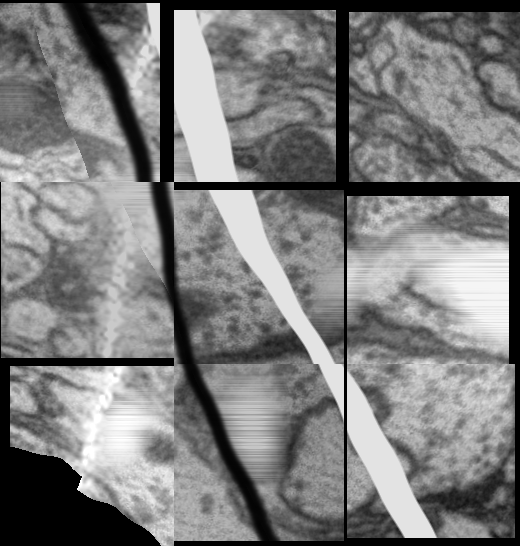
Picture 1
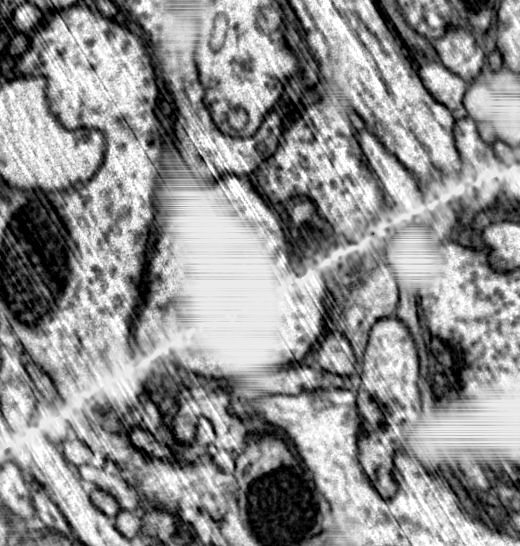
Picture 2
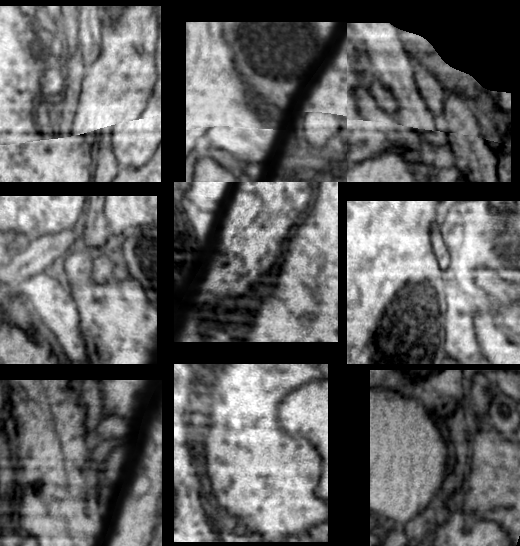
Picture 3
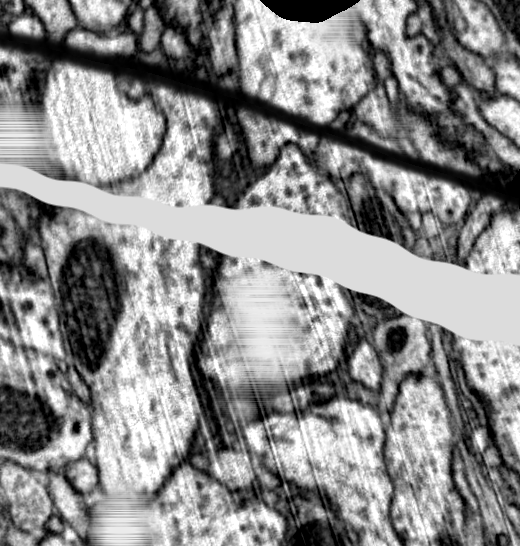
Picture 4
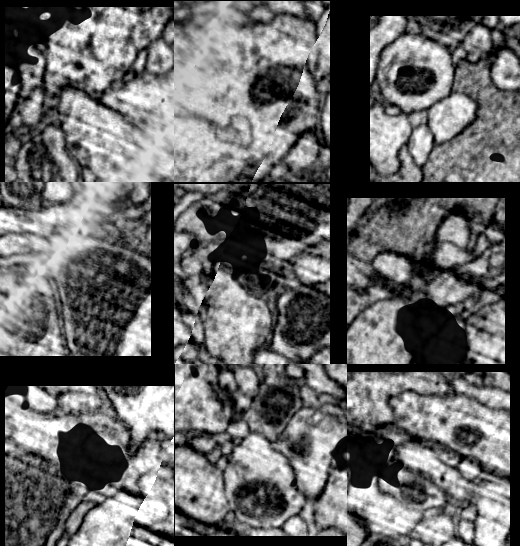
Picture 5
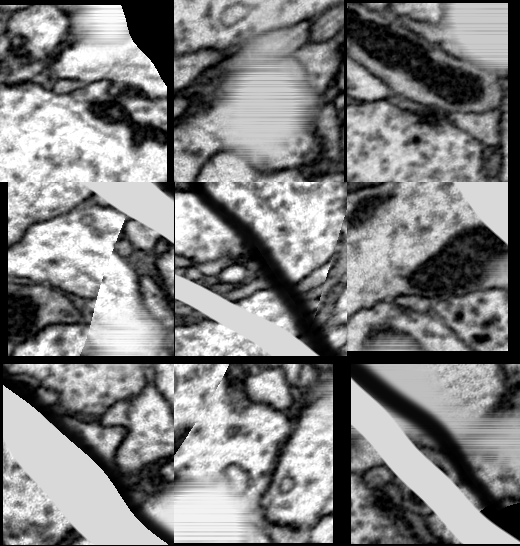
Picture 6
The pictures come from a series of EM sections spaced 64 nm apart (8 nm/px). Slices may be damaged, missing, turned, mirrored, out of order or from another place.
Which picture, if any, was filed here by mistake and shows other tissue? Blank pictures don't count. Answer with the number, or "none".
5

